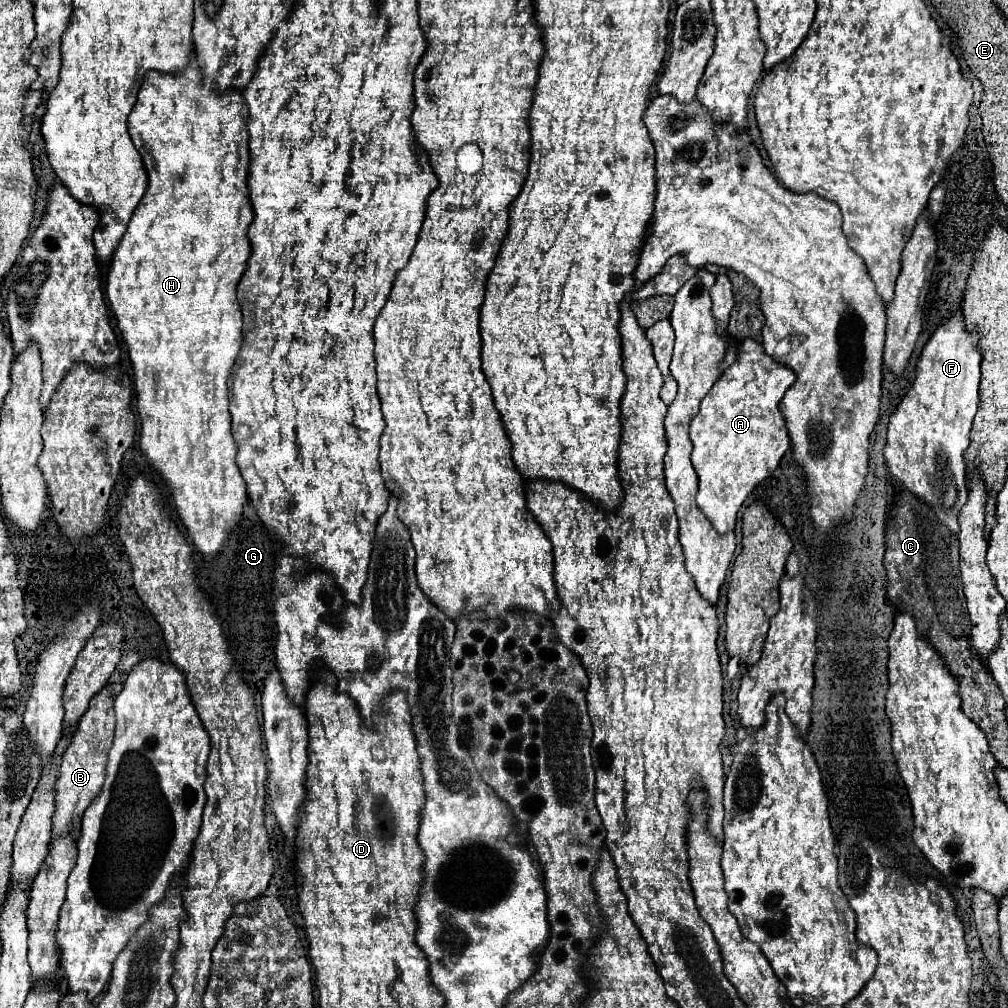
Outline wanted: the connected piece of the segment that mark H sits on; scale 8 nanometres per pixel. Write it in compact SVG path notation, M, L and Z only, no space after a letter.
M192 53L192 59L188 67L178 73L158 73L150 71L144 75L142 87L138 91L138 101L128 117L128 131L132 137L132 143L136 145L138 153L142 155L146 173L148 173L148 187L144 197L140 199L138 207L134 209L134 215L130 217L128 229L124 237L120 239L118 247L112 253L112 263L110 263L110 273L106 279L106 297L112 305L112 311L118 321L118 329L122 331L122 337L126 341L132 369L134 369L134 383L136 383L136 405L138 405L138 415L142 423L142 437L140 445L142 451L146 453L150 465L162 475L166 485L170 487L170 493L174 497L176 511L180 515L180 521L186 525L188 535L192 537L196 549L204 557L216 555L226 539L228 531L232 531L242 515L242 507L246 503L246 485L240 475L240 469L236 465L236 441L230 433L230 413L228 413L228 375L230 369L238 357L240 343L242 343L242 313L240 305L236 301L236 285L240 277L246 271L248 259L250 259L250 241L248 241L248 227L254 219L252 203L250 203L250 191L248 191L248 167L250 167L250 151L248 151L248 127L246 127L246 105L242 101L242 93L238 89L208 89L202 79L200 65L196 61L196 55Z

